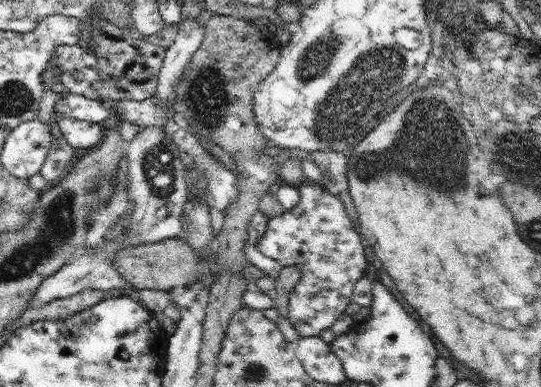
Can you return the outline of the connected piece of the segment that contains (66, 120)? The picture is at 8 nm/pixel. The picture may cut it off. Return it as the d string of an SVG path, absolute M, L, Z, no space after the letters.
M58 117L58 129L73 148L96 146L104 137L99 124L71 117Z

